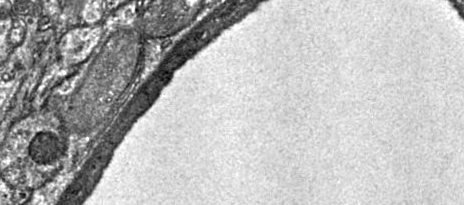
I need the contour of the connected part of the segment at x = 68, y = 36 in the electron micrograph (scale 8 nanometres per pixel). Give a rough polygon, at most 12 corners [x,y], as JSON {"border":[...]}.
{"border":[[102,23],[68,28],[59,59],[78,67],[98,45]]}

